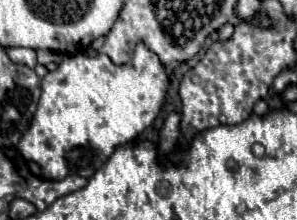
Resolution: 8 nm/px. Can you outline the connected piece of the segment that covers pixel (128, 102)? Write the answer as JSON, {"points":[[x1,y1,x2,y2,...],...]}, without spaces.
{"points":[[143,43,135,47,133,59,127,65,115,65,103,53,95,57,87,57,83,53,65,55,57,69,49,71,41,81,41,99,29,129,19,141,19,151,27,161,41,167,41,175,45,179,65,179,65,175,91,177,93,171,97,171,97,167,101,167,101,163,105,163,119,145,133,141,155,121,165,101,167,85,169,77,165,65,161,65,155,53,143,47]]}

